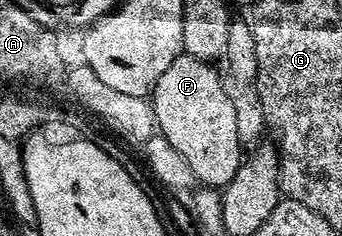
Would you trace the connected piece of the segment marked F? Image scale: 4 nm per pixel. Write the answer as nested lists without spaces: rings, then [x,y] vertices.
[[[177,56],[172,66],[160,74],[152,103],[157,131],[176,148],[176,154],[188,162],[195,181],[222,190],[244,163],[244,145],[237,138],[235,111],[224,92],[219,69],[214,68],[217,67],[213,63],[194,56]]]

